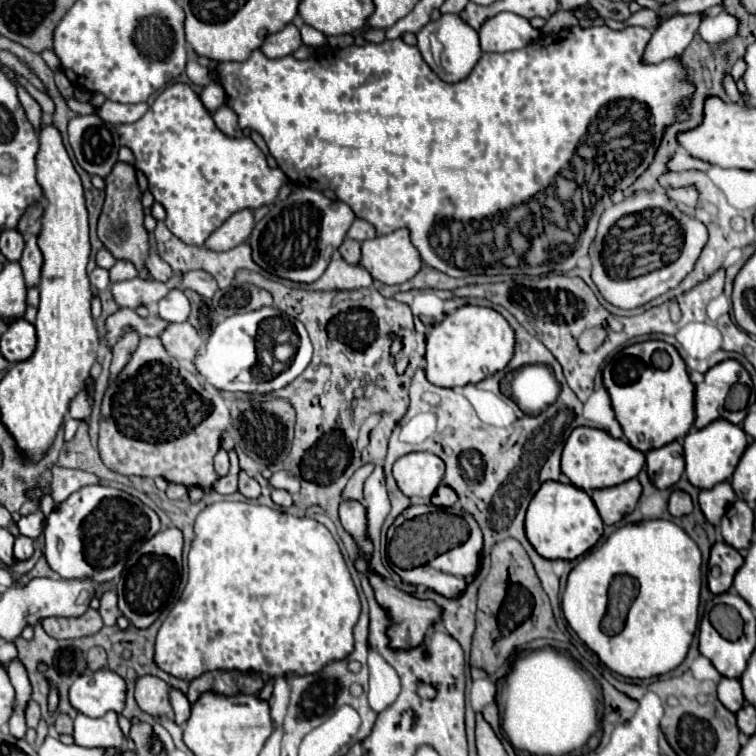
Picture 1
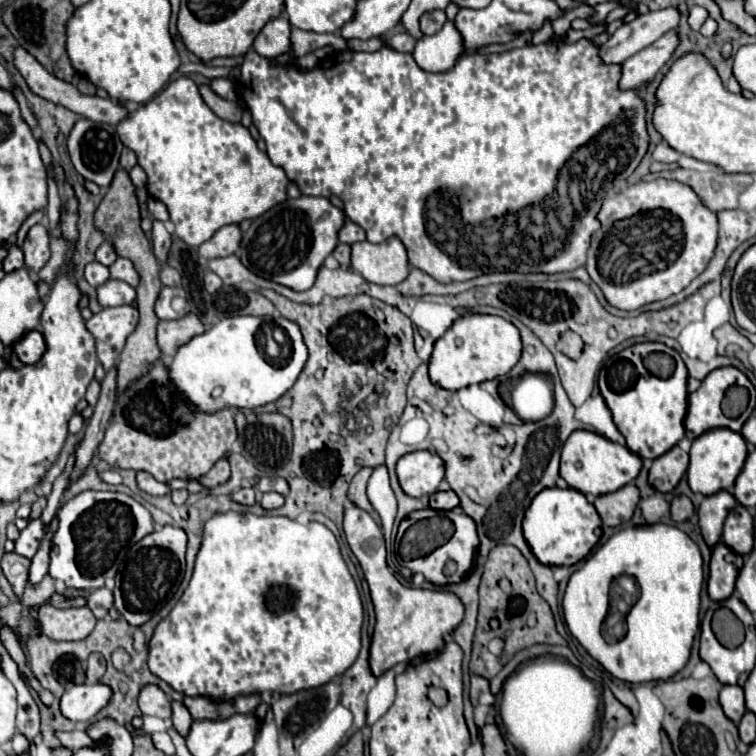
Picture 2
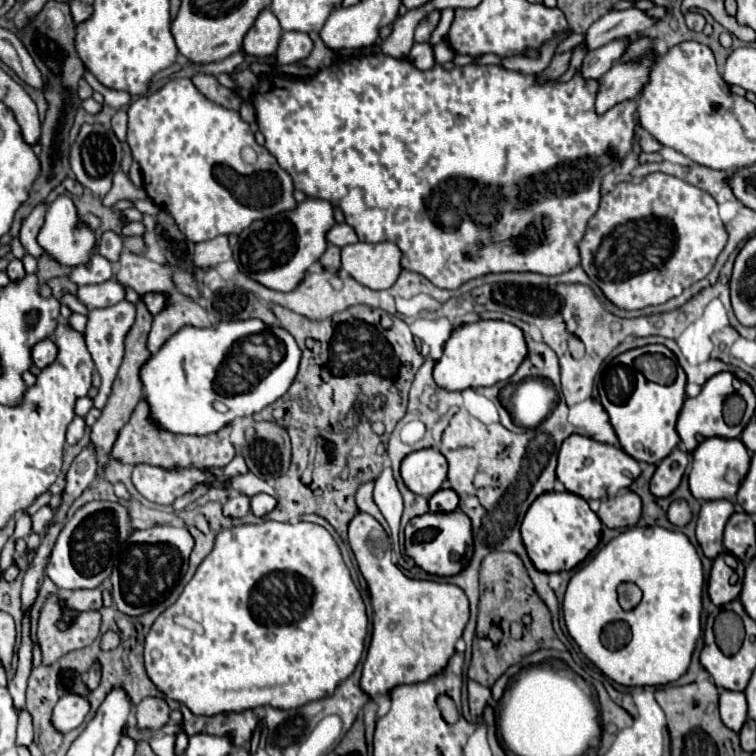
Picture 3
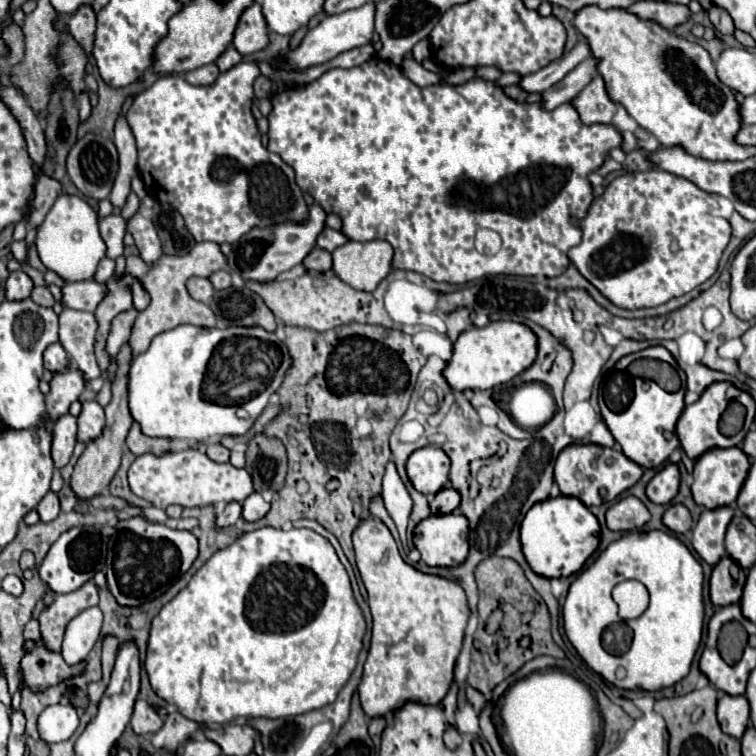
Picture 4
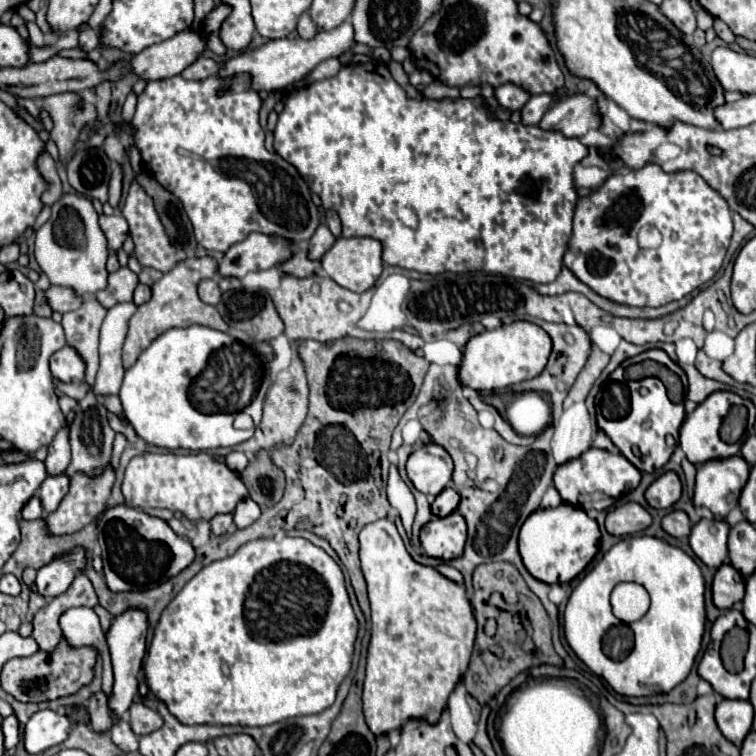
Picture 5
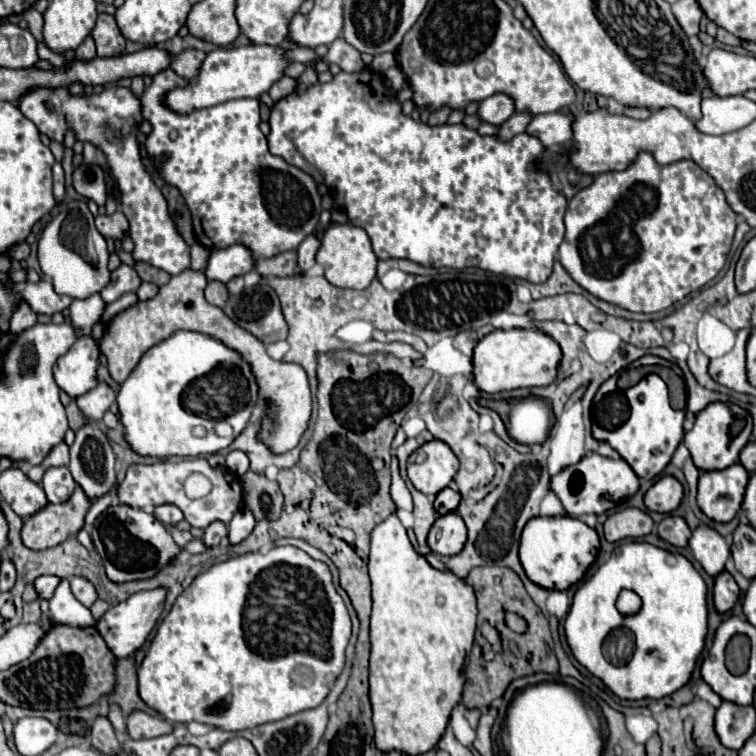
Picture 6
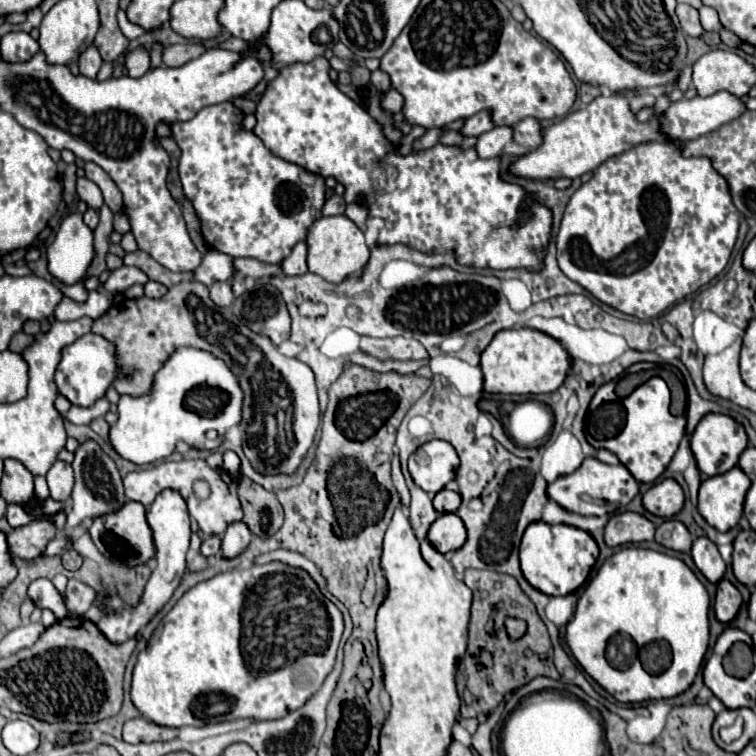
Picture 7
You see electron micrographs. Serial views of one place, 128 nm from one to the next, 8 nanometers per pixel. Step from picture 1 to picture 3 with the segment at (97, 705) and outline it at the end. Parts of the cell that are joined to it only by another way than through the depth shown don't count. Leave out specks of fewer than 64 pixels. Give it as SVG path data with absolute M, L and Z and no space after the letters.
M66 694L54 706L50 722L52 722L52 726L60 734L66 734L66 732L78 728L84 722L84 716L88 714L88 710L90 710L90 704L88 704L86 698L76 696L76 694L74 696L72 694Z

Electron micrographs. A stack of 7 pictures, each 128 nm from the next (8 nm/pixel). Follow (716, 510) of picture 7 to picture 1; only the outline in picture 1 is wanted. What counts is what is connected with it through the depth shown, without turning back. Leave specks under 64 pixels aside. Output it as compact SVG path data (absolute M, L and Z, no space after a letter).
M714 420L702 430L692 430L684 438L684 456L686 456L686 476L692 486L700 490L714 488L720 482L728 482L736 470L738 460L742 458L748 446L748 438L744 430L736 424L728 424L728 420Z

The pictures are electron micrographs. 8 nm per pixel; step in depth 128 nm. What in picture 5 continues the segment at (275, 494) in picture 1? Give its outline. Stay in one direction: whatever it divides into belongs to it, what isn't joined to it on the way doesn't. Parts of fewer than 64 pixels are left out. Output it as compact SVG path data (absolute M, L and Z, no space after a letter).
M244 498L244 500L236 506L236 510L234 510L234 524L236 524L236 528L242 530L242 528L250 526L252 522L256 522L258 516L260 516L258 504L256 504L254 500Z

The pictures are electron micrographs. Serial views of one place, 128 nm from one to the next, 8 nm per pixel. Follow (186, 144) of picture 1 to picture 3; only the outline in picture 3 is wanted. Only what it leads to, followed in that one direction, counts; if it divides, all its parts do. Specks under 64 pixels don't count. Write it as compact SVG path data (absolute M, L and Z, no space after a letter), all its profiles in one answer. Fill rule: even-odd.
M190 78L168 80L158 92L136 98L128 106L128 146L140 164L144 190L162 210L170 212L180 232L192 242L204 242L216 236L240 234L254 220L270 218L296 208L294 184L290 174L280 168L276 158L256 142L250 126L236 110L208 100ZM252 148L256 162L246 162L242 150Z

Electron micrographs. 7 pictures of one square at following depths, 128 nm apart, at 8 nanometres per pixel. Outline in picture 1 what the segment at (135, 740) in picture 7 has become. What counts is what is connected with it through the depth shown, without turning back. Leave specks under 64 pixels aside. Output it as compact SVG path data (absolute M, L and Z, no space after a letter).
M142 676L142 678L136 682L136 702L138 702L138 706L140 706L144 712L148 712L150 716L166 716L166 714L172 712L168 694L170 694L170 686L168 686L166 682L162 682L160 678L156 678L156 676Z

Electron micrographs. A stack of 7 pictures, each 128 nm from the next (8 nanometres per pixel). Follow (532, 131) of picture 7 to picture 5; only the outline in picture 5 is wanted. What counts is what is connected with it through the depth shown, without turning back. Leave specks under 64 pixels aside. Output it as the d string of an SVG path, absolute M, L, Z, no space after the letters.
M586 94L562 98L542 116L538 126L542 130L556 130L564 138L580 138L590 128L600 126L600 118L596 116L594 108L596 100L588 98Z

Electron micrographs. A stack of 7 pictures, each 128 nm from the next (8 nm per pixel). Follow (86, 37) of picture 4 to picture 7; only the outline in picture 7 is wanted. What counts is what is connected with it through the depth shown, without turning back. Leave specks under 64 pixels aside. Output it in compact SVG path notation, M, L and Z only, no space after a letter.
M94 46L88 48L88 50L84 50L82 56L80 56L80 60L78 60L78 66L80 66L80 74L84 74L84 76L88 76L88 78L96 78L98 70L100 70L100 66L102 66L102 56L100 56L100 52L98 52Z

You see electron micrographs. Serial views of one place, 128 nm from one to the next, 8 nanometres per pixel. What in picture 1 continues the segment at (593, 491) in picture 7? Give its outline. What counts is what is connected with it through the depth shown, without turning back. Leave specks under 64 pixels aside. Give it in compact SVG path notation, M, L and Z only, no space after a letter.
M576 428L570 438L564 444L562 452L562 472L570 478L570 482L584 490L596 490L596 488L610 488L618 486L622 482L628 482L638 476L638 472L644 466L644 454L630 444L612 438L608 432L598 428Z

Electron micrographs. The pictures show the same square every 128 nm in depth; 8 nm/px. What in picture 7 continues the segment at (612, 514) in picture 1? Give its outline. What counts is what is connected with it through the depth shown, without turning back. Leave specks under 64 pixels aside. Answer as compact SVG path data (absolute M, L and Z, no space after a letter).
M622 512L612 516L604 530L604 542L608 546L622 546L650 540L654 540L654 524L636 512Z

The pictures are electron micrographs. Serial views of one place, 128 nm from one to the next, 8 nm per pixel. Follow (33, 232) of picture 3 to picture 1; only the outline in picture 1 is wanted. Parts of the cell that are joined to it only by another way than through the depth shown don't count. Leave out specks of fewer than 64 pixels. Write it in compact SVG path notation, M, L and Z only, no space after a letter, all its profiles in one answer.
M28 236L24 254L20 258L20 266L28 286L36 286L40 282L42 262L44 262L44 256L42 256L42 250L38 248L38 236Z

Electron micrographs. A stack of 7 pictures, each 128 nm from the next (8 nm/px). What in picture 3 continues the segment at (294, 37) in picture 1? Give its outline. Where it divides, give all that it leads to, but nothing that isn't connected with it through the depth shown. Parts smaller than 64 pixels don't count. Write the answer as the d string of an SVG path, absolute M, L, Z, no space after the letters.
M264 8L258 14L252 28L246 32L242 50L250 56L270 56L278 48L280 34L282 34L282 28L280 28L276 16L272 16L272 12L268 8Z

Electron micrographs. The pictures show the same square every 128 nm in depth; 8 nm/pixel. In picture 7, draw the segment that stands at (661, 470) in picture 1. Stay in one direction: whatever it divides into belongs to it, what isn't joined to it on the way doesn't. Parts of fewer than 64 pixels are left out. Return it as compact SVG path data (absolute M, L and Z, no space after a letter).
M664 478L656 482L646 494L644 494L644 508L660 518L672 518L676 516L684 506L684 492L680 484L672 478Z

